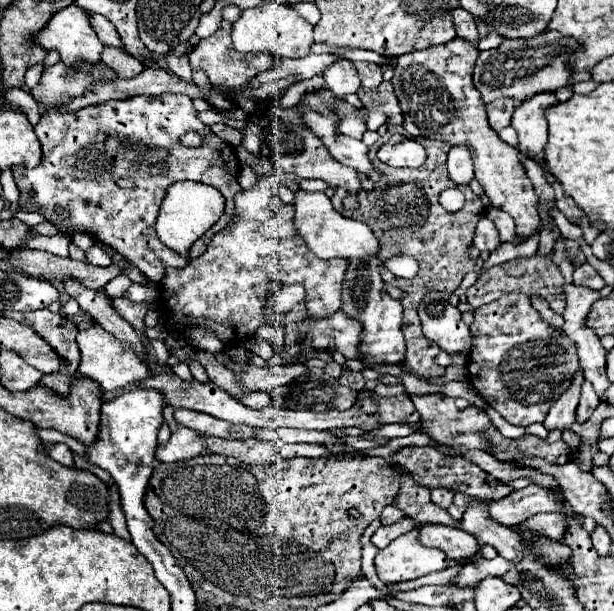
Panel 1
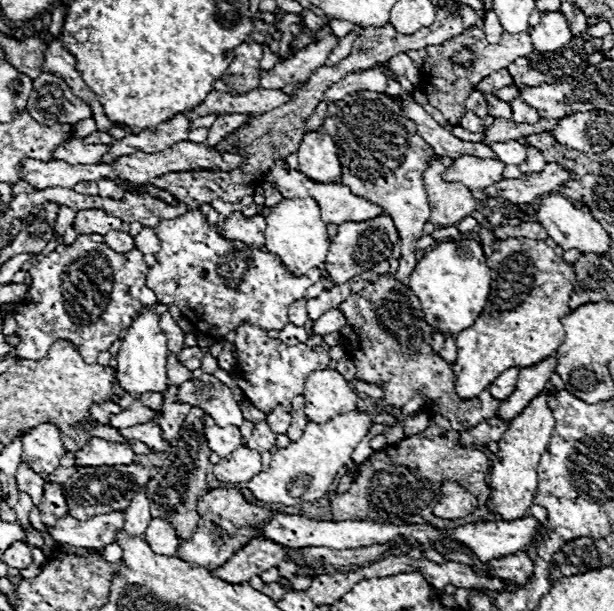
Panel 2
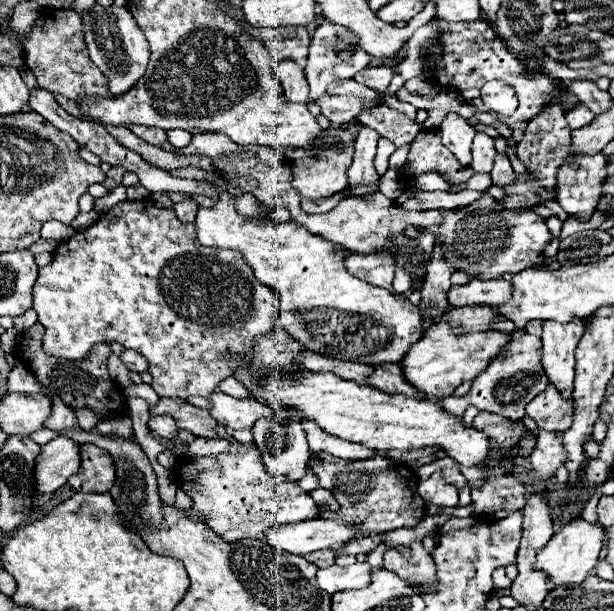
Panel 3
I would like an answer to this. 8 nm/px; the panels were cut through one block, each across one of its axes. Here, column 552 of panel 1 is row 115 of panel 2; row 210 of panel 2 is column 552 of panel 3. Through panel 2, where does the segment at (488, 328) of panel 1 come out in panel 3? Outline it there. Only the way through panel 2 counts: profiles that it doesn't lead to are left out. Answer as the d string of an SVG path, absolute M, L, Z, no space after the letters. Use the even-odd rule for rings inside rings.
M550 384L540 396L536 396L536 400L532 400L532 404L528 404L526 414L532 416L542 430L564 432L572 424L574 404L564 400L560 392L556 392L556 388Z

